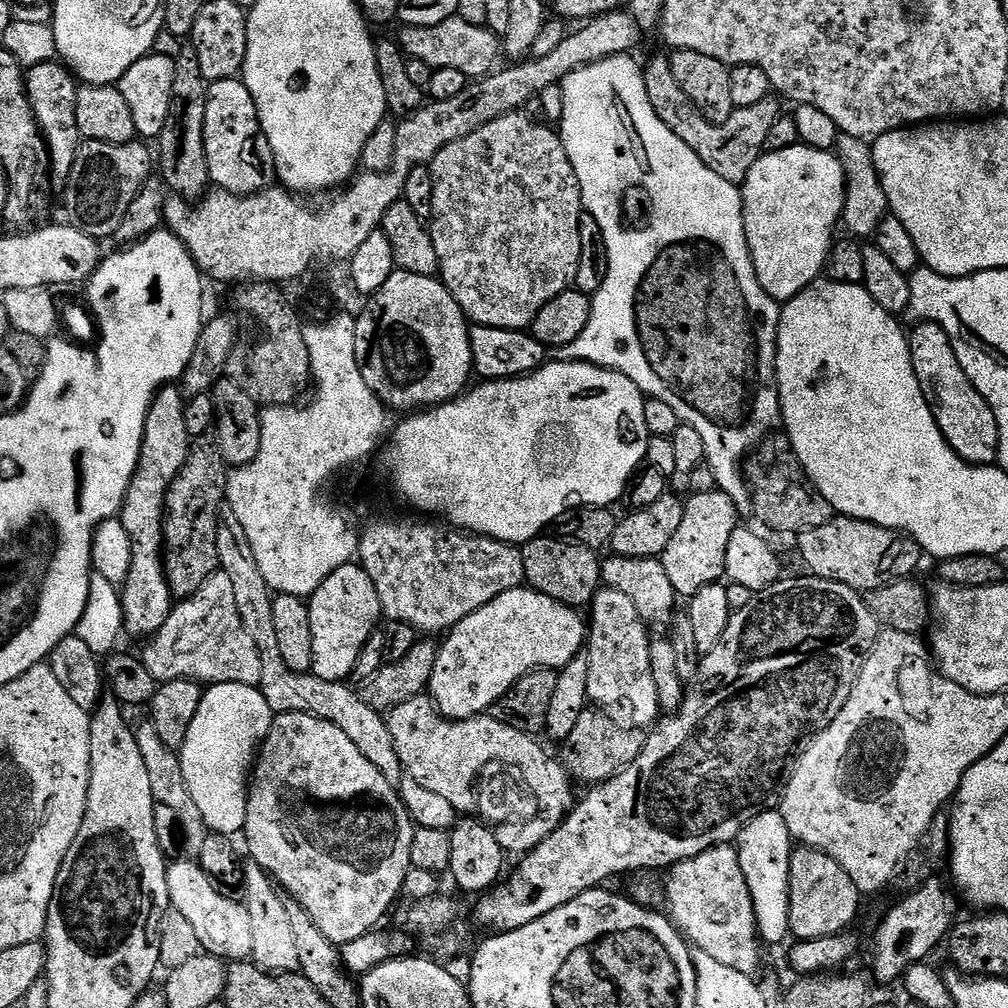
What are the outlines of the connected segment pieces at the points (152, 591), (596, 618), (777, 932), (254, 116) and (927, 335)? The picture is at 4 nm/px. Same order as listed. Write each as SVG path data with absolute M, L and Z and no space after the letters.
M176 386L161 388L152 399L144 423L140 461L128 487L124 505L118 513L118 519L122 526L126 526L126 534L130 534L132 543L130 574L126 574L120 592L124 611L123 631L128 636L151 638L157 635L174 611L174 597L164 573L164 500L194 443L186 430L185 403L183 391Z
M601 587L591 602L590 611L592 611L592 624L590 620L590 631L586 636L586 655L588 665L590 666L590 678L586 678L589 701L591 701L599 711L606 713L610 719L615 720L616 723L621 726L627 726L629 729L651 729L653 725L661 719L662 711L659 704L658 689L654 684L654 674L651 673L650 648L652 640L650 639L650 635L648 636L647 630L649 631L649 629L646 627L645 620L638 614L634 602L630 602L630 598L626 598L626 594L618 594L618 590L614 590L613 588Z
M777 810L763 812L739 832L736 849L739 865L746 877L751 901L754 902L756 925L761 941L765 944L780 944L789 939L790 926L790 858L794 841L786 826L786 820Z
M243 79L213 80L207 87L205 154L211 183L219 191L239 196L273 187L277 179L276 159L272 156L270 142L260 130L256 103Z
M929 320L917 323L913 328L916 329L908 336L910 358L914 366L914 374L922 386L922 394L938 422L938 430L942 430L946 442L967 464L995 465L1000 455L1000 431L998 422L994 418L994 410L990 410L986 398L982 398L982 394L978 394L978 390L972 385L970 378L966 378L966 370L962 370L962 366L958 362L958 354L954 354L954 346L950 342L946 330Z

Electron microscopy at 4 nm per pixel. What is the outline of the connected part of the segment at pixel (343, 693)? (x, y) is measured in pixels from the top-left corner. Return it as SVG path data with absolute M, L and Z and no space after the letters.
M229 507L223 509L218 534L219 571L230 578L234 585L234 602L238 606L238 614L250 634L254 638L254 646L258 646L258 654L262 658L262 678L259 689L266 698L273 713L301 712L322 718L326 722L334 722L378 770L382 770L384 777L396 782L405 775L404 768L398 758L398 750L394 750L394 738L388 729L387 719L381 713L375 712L360 697L359 691L344 682L326 682L322 678L303 672L290 670L282 659L282 650L278 646L278 634L274 630L274 614L272 601L274 593L269 588L266 578L262 578L262 570L258 570L258 561L254 558L254 550L250 550L250 542L246 538L246 530L234 518L234 510Z

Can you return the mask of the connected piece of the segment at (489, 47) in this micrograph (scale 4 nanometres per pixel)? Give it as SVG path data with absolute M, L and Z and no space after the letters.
M459 15L450 17L438 26L414 26L413 24L399 29L398 43L409 60L426 62L433 70L462 70L470 78L489 75L497 67L496 59L502 56L502 40L486 26L470 26L470 22L461 20Z

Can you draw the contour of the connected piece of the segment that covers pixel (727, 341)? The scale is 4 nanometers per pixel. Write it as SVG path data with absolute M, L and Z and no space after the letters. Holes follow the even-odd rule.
M631 55L608 56L604 60L599 60L597 64L588 64L585 68L574 70L562 82L564 90L564 109L562 118L558 122L558 131L560 141L564 143L566 154L574 166L574 174L580 183L580 203L583 211L588 212L598 222L602 230L602 238L606 242L606 254L608 255L608 273L606 282L591 297L592 309L590 310L590 322L586 322L586 330L574 338L566 347L559 349L558 356L561 360L582 360L585 364L596 364L600 368L610 368L613 372L620 372L634 386L638 386L645 397L666 402L678 414L681 424L688 424L698 434L702 434L702 446L704 447L704 458L712 473L716 475L716 487L721 492L730 497L736 503L736 509L741 514L747 513L750 508L750 484L740 473L740 463L748 456L748 451L755 444L760 444L764 440L764 435L772 427L781 423L780 415L780 391L776 385L776 329L774 327L774 312L764 308L759 312L756 309L756 300L752 295L758 298L764 296L762 286L758 283L749 282L743 288L740 280L736 277L736 272L732 269L732 264L711 244L708 240L738 240L746 241L746 230L744 229L744 198L741 189L735 184L726 182L710 166L706 166L694 154L694 150L666 126L654 114L654 106L647 104L648 95L646 94L646 82L641 65L632 61ZM648 119L656 127L656 136L632 136L628 129L628 124L636 124L639 120ZM761 328L764 331L764 337L761 338L756 331Z

